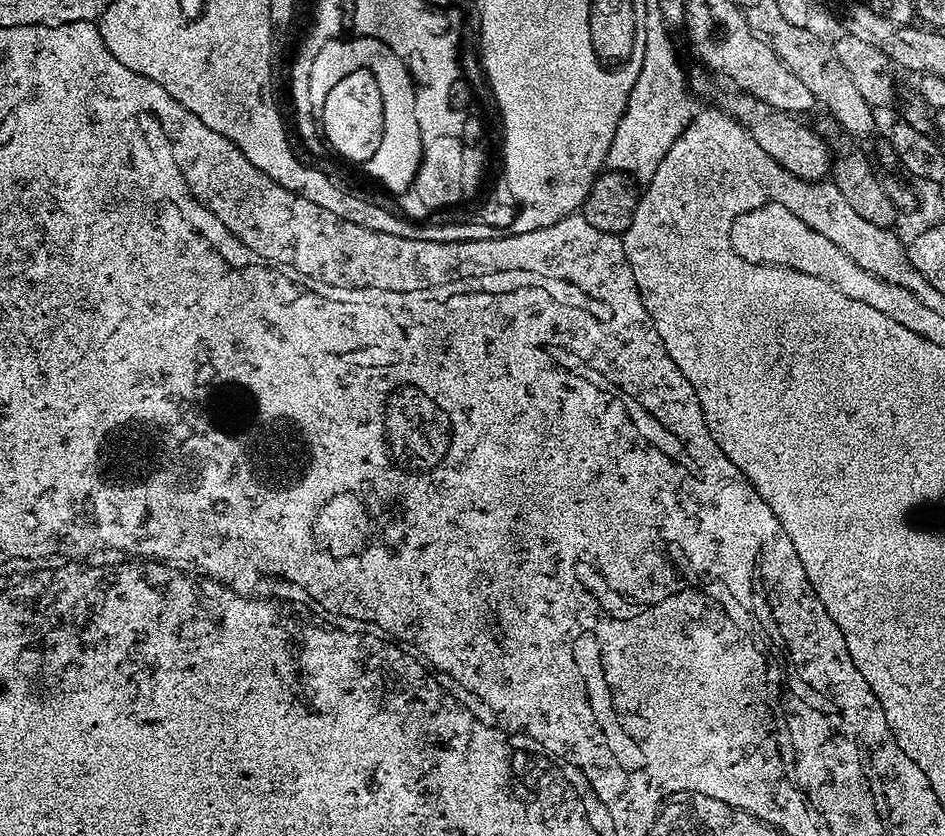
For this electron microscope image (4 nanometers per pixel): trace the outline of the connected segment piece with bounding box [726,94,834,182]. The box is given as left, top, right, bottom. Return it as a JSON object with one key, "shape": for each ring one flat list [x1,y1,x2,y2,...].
{"shape":[[732,95,736,96,728,100,728,105,726,105,728,115,735,118,751,134,754,142,758,142,758,146,773,162,785,168,798,180,820,182,829,175,834,156,833,153,828,153,829,141,821,136,815,127,807,128,806,125,796,121,799,119,795,115,766,106,766,102,753,96]]}

